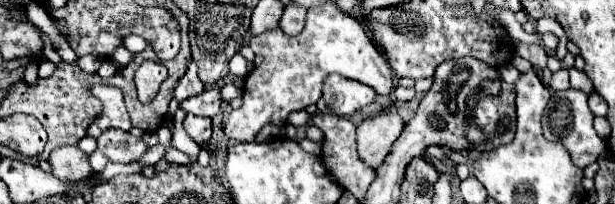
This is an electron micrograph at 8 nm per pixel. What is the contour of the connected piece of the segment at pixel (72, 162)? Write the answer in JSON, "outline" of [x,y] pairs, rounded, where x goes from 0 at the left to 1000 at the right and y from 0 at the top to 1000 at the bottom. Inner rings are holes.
{"outline":[[[94,721],[81,750],[85,848],[101,877],[104,897],[140,877],[150,848],[143,760],[127,721]]]}

